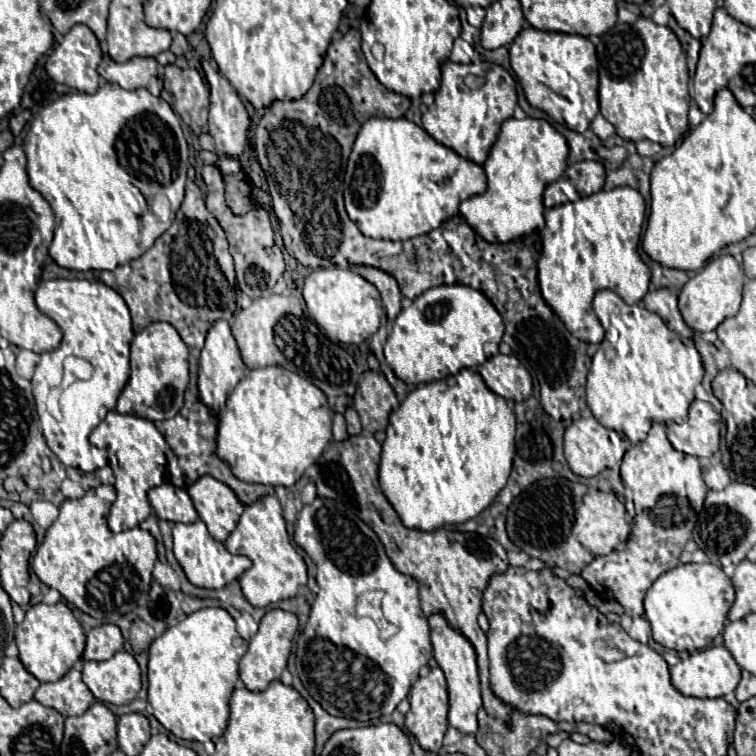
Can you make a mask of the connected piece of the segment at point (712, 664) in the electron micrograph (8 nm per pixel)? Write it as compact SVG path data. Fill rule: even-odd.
M711 646L697 654L691 654L689 658L681 660L671 668L671 682L673 686L685 694L685 696L697 696L697 698L719 698L737 688L741 680L741 668L737 666L735 658L725 646Z

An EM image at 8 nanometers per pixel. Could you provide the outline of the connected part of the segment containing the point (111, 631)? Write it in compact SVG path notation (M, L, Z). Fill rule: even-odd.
M101 624L87 632L83 660L109 660L119 650L123 650L121 630L113 624Z

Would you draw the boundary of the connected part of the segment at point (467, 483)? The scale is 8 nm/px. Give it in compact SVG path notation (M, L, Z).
M463 368L455 376L419 384L389 416L387 438L382 443L379 482L381 490L407 528L437 530L447 524L461 524L479 516L507 484L516 455L517 420L513 409L495 396L477 372Z

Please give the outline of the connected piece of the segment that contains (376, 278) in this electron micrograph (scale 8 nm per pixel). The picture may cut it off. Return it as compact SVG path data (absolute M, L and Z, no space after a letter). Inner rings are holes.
M351 266L351 270L359 272L365 280L369 280L369 282L379 290L379 294L381 294L381 298L383 298L383 306L385 306L387 318L389 318L389 320L395 320L397 314L401 312L401 292L399 292L397 282L395 282L389 274L377 270L377 268Z

